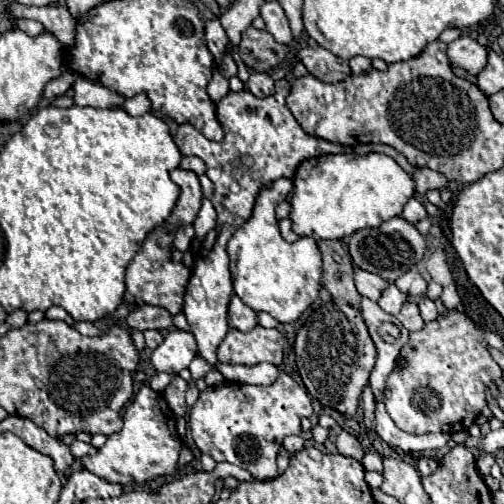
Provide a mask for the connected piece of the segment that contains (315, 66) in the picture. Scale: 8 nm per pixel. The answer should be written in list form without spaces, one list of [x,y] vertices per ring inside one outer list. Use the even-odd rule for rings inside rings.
[[[303,47],[297,51],[299,61],[307,67],[307,71],[325,83],[339,83],[351,75],[349,63],[329,53],[323,47]]]

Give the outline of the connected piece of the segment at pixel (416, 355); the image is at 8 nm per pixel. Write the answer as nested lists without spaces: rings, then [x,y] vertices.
[[[449,311],[447,315],[441,315],[439,319],[425,323],[421,331],[411,333],[407,345],[403,345],[403,351],[399,353],[399,359],[403,359],[405,365],[395,365],[395,371],[387,377],[385,409],[401,431],[415,435],[433,433],[439,431],[439,427],[447,427],[449,433],[469,429],[471,419],[475,419],[487,405],[485,389],[495,379],[501,379],[501,367],[489,353],[485,329],[461,311]]]

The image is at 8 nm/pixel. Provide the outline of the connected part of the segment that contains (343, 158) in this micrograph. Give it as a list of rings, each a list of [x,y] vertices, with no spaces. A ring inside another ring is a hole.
[[[321,155],[299,165],[295,189],[289,199],[293,231],[301,237],[343,239],[365,227],[379,227],[391,217],[401,215],[403,205],[413,197],[415,183],[391,157],[369,155]]]

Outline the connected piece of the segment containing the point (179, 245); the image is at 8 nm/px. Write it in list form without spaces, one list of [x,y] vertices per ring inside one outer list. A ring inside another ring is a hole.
[[[185,225],[185,227],[177,229],[173,247],[179,249],[179,251],[187,251],[187,249],[191,247],[191,239],[193,239],[193,237],[195,237],[195,229],[193,229],[193,225]]]

